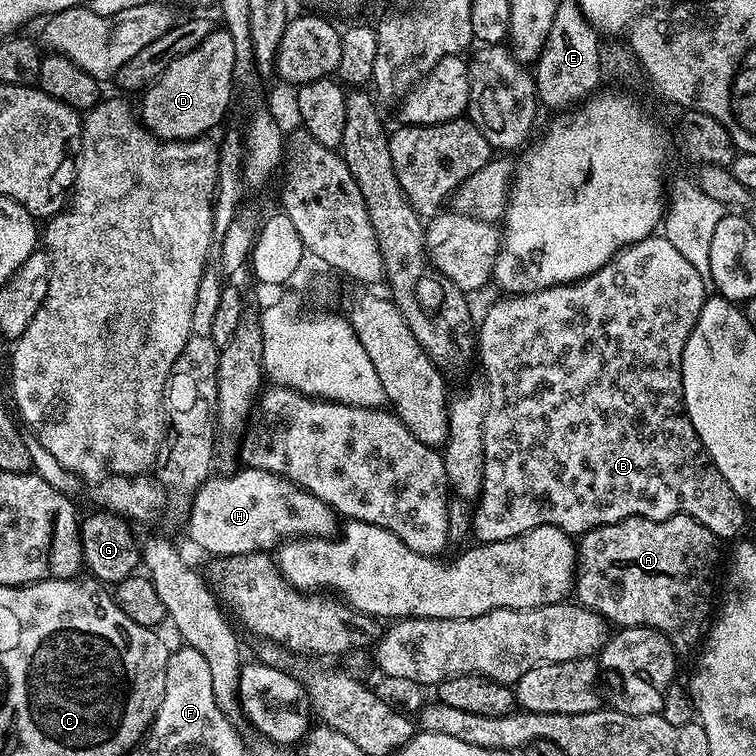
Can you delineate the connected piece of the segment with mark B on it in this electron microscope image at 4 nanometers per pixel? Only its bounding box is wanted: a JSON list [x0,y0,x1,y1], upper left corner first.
[471,234,746,543]

